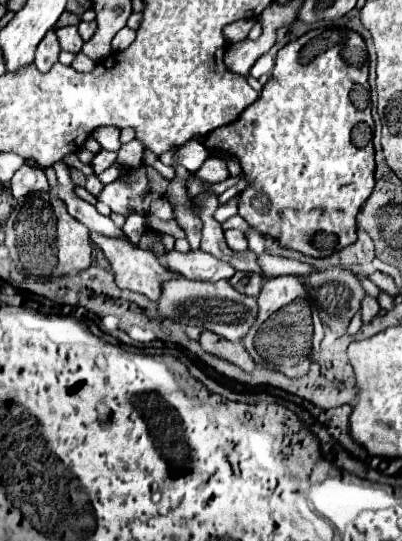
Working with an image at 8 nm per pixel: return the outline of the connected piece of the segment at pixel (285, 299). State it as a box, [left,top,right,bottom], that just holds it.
[242,276,308,364]

